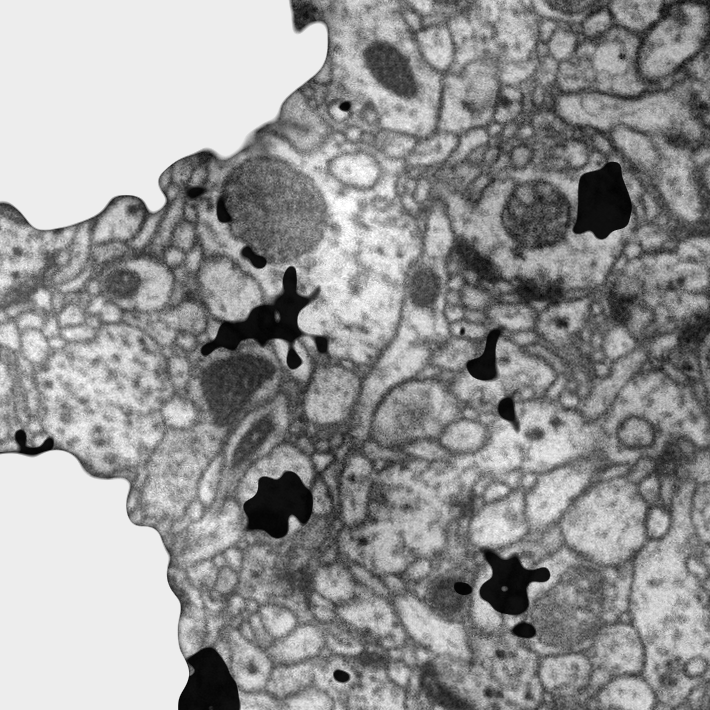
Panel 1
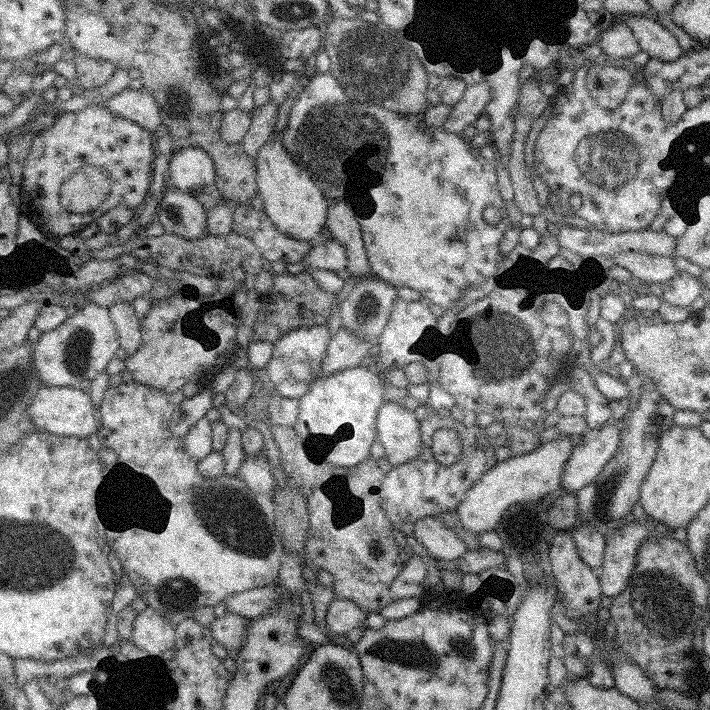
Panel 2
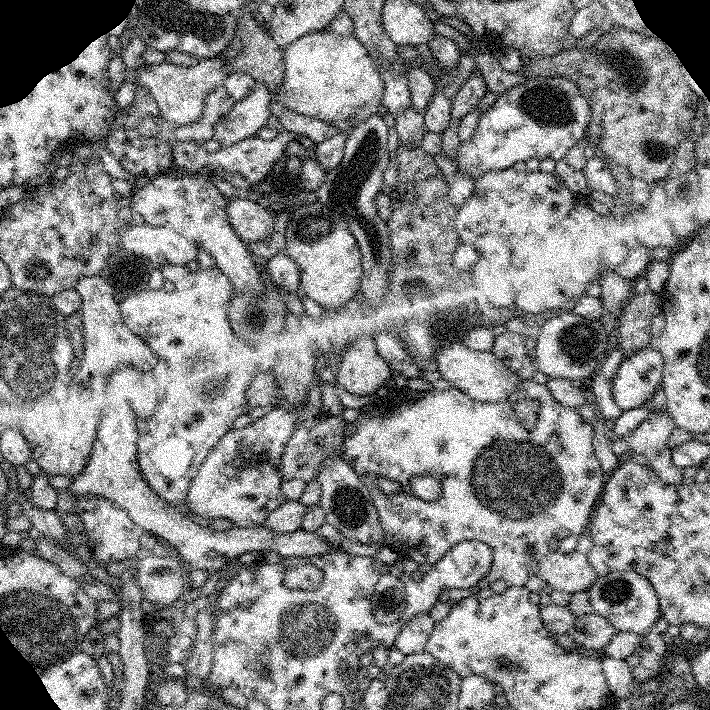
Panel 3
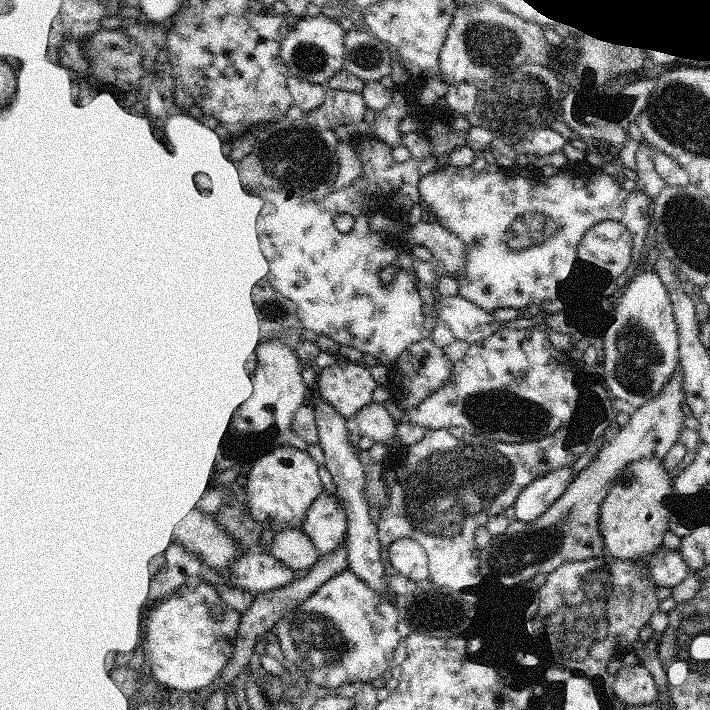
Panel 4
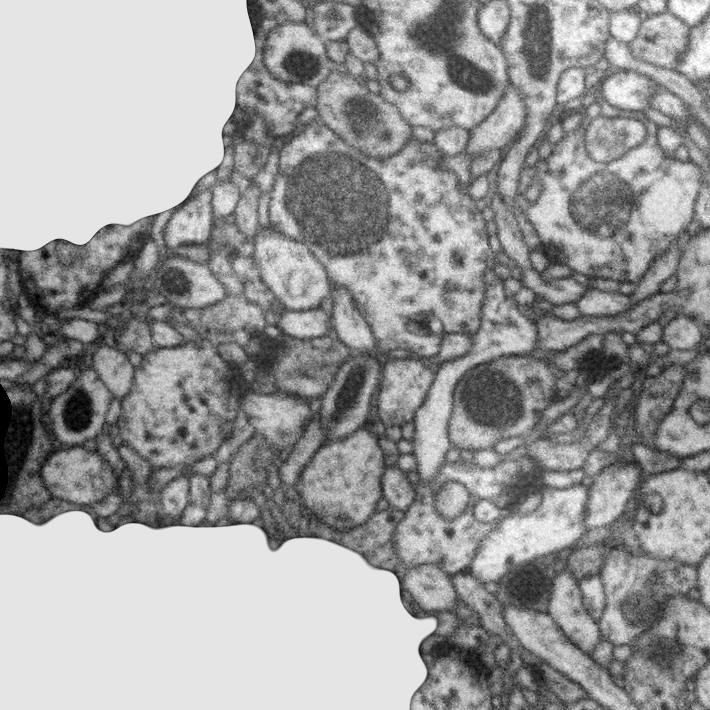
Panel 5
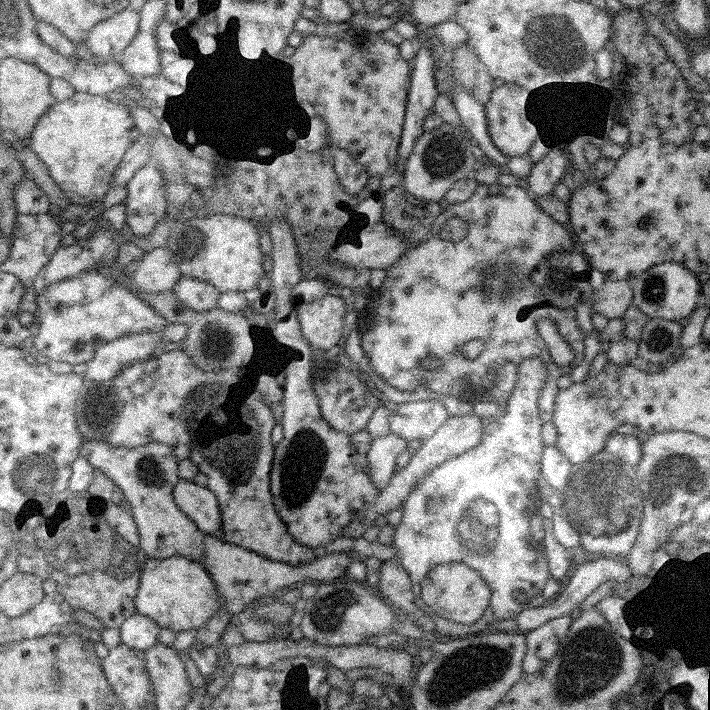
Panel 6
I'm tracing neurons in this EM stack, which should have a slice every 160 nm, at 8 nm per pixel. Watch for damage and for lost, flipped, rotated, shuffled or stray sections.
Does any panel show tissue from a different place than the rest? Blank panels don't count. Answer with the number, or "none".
none

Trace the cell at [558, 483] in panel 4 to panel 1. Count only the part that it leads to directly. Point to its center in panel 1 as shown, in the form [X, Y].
[499, 524]

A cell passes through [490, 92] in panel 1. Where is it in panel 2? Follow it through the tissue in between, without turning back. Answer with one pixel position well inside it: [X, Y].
[476, 97]

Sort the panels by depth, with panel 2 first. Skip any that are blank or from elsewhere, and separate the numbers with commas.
2, 5, 1, 3, 6, 4

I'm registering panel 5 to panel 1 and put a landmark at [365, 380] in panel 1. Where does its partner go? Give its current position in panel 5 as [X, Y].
[437, 369]

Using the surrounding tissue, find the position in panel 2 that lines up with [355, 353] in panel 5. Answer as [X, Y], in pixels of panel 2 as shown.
[360, 294]

